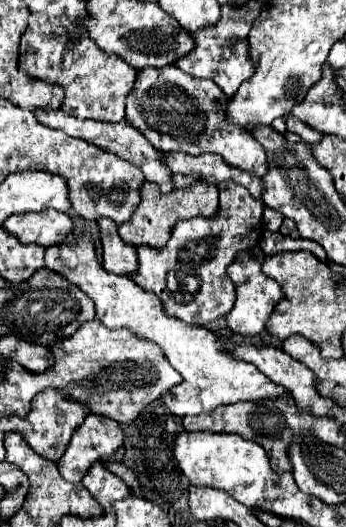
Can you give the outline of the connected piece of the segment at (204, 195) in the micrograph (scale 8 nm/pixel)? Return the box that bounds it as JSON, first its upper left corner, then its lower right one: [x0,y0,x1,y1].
[119,183,219,247]

